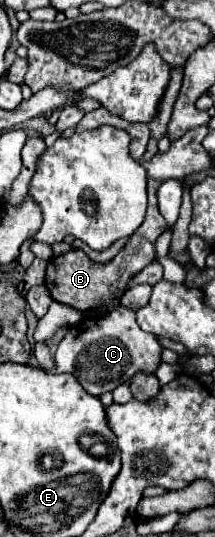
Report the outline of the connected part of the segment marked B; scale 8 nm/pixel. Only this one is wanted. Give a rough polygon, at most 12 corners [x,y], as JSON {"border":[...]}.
{"border":[[148,177],[148,211],[108,263],[72,249],[52,257],[46,287],[78,311],[118,305],[168,229]]}

